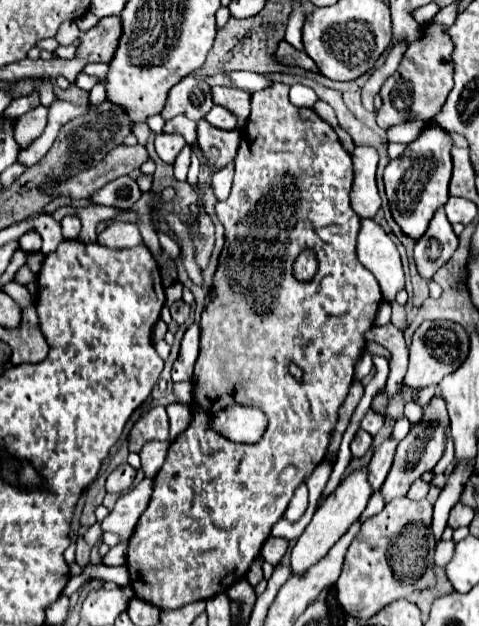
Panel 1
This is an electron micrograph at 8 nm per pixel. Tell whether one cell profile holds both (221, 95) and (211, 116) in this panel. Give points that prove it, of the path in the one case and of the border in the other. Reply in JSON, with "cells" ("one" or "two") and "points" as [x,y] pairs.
{"cells":"two","points":[[213,104],[218,104],[222,107],[227,107],[230,111],[232,111],[232,113],[237,117],[237,128]]}

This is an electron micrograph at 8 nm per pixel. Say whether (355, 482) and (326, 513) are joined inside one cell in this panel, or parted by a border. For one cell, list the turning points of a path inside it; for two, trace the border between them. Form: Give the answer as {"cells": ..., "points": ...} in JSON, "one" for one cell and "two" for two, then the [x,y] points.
{"cells":"one","points":[[337,516]]}

